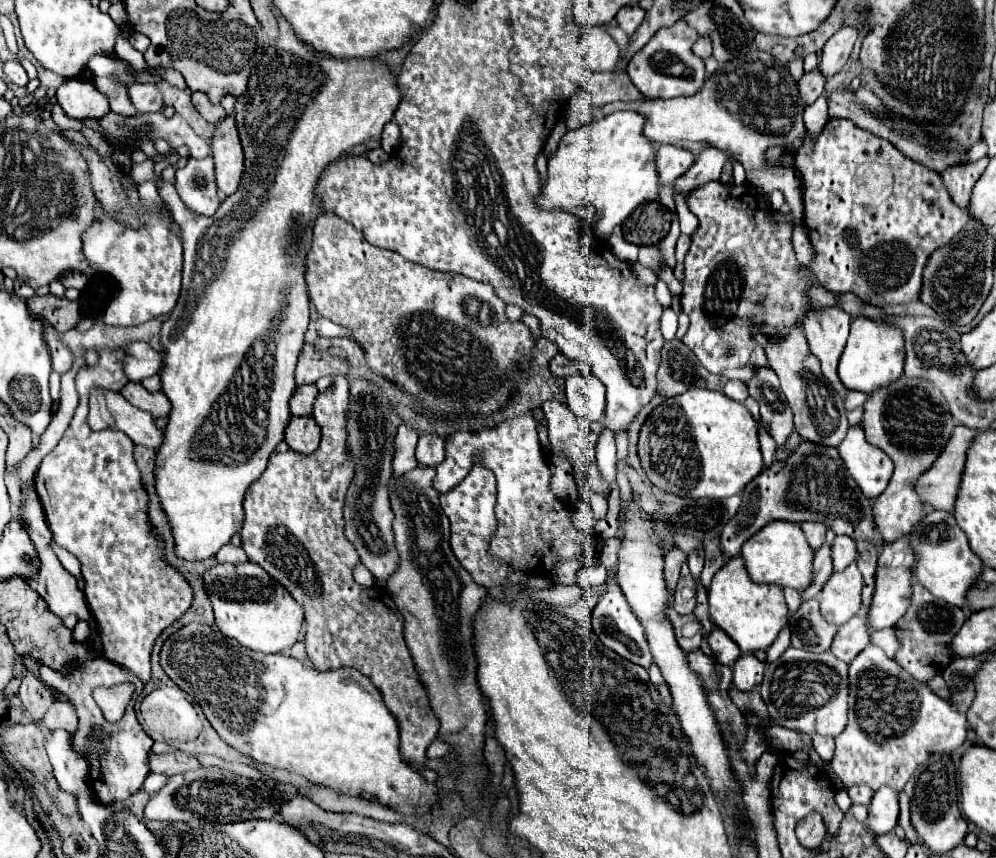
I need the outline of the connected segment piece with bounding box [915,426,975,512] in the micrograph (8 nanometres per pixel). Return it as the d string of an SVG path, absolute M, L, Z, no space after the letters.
M955 426L945 450L939 454L937 462L925 470L915 482L915 492L933 510L953 512L953 502L959 490L959 480L965 464L967 448L975 432L967 426Z

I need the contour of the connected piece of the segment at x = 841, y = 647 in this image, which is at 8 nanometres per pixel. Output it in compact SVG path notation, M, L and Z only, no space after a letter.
M859 610L855 618L839 626L839 632L831 646L831 654L849 664L867 646L869 646L869 630L865 626L865 614L863 610Z

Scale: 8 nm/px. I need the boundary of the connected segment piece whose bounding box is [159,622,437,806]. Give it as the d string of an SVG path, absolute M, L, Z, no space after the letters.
M195 622L183 626L163 642L159 662L163 672L195 698L217 734L241 754L277 770L295 772L341 794L361 796L385 806L405 800L419 802L421 806L433 804L437 788L427 784L419 770L401 758L397 722L383 704L379 690L361 672L353 668L317 672L291 656L263 654L239 646L219 634L215 624L205 626Z

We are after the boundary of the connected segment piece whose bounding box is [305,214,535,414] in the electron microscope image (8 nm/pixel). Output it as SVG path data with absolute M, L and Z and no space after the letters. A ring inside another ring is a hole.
M321 214L315 220L313 244L305 262L305 280L317 312L353 330L353 340L365 348L367 362L379 376L397 382L419 398L421 408L427 406L439 414L485 414L505 404L507 394L501 394L499 378L523 362L535 344L531 330L523 322L511 322L507 318L505 304L491 286L459 274L437 272L409 262L391 250L371 246L363 234L333 214ZM415 314L425 318L425 322L415 322Z

